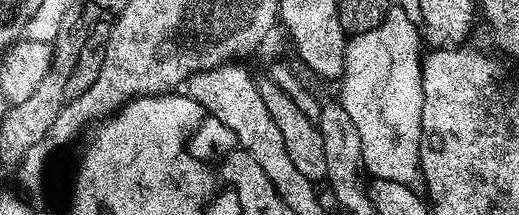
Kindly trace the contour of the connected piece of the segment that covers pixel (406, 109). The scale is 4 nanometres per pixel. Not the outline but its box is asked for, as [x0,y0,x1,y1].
[338,29,422,188]

